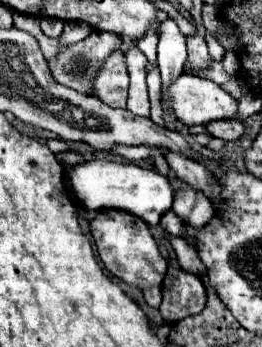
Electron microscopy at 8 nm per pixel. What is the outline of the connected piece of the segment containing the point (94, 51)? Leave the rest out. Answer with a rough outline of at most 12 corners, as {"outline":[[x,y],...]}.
{"outline":[[91,32],[51,66],[59,84],[91,94],[91,78],[121,34]]}

